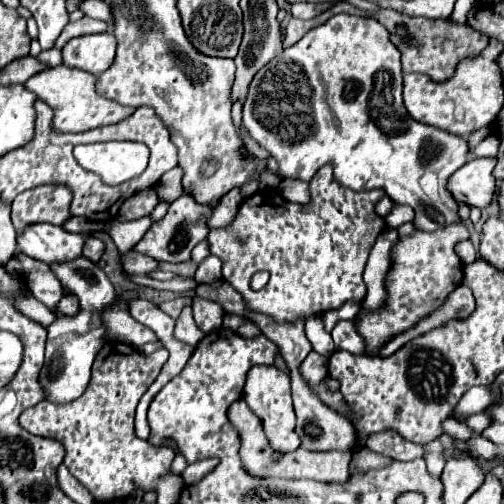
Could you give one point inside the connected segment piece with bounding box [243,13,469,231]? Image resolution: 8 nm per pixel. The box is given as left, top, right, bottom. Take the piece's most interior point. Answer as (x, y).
(334, 97)

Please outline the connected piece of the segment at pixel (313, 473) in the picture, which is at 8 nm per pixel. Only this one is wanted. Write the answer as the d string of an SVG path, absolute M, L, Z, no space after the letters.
M237 399L229 411L229 421L231 425L237 429L239 439L241 439L241 449L239 449L239 457L241 463L245 467L245 471L249 471L253 477L287 477L287 479L317 479L317 481L325 481L325 483L345 483L349 481L349 473L347 473L347 465L351 461L349 455L345 453L337 453L337 451L329 451L329 453L313 453L307 449L297 449L289 455L281 455L275 453L269 443L267 437L263 433L263 429L259 427L259 419L253 415L253 411L247 407L247 403L243 399Z

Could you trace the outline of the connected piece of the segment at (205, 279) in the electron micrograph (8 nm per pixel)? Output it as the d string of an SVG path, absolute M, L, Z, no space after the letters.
M214 255L207 256L198 266L195 280L198 283L212 284L222 278L222 263Z

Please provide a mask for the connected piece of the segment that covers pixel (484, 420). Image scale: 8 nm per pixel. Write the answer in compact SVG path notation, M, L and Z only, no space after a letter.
M477 413L477 415L467 417L467 419L465 419L465 423L467 423L467 427L469 427L469 429L473 429L475 433L481 433L481 429L485 429L485 425L489 425L489 423L491 423L491 419L489 419L485 413Z

